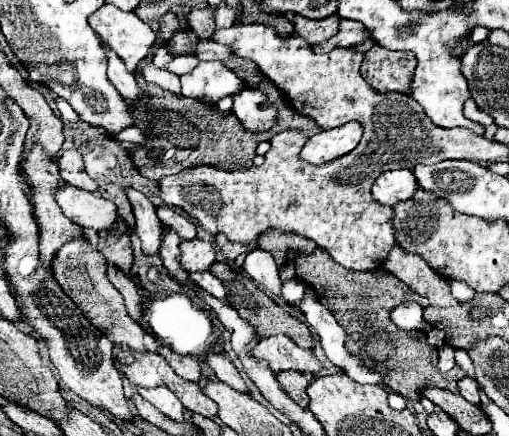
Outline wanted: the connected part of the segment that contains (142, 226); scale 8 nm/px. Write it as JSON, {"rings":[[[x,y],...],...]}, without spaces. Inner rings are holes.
{"rings":[[[124,189],[130,205],[132,205],[132,213],[136,217],[136,225],[134,225],[134,233],[140,237],[142,241],[142,251],[146,255],[154,255],[158,253],[158,243],[160,243],[160,219],[156,215],[154,205],[136,189]]]}

